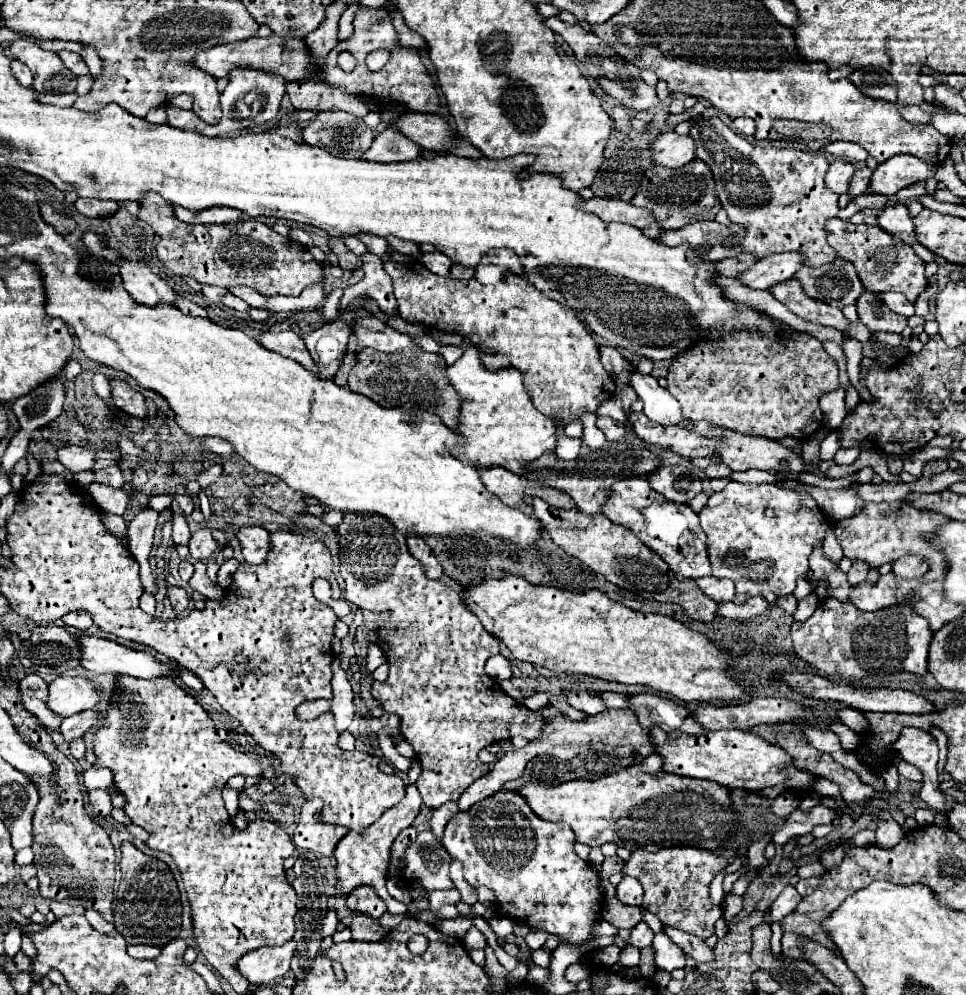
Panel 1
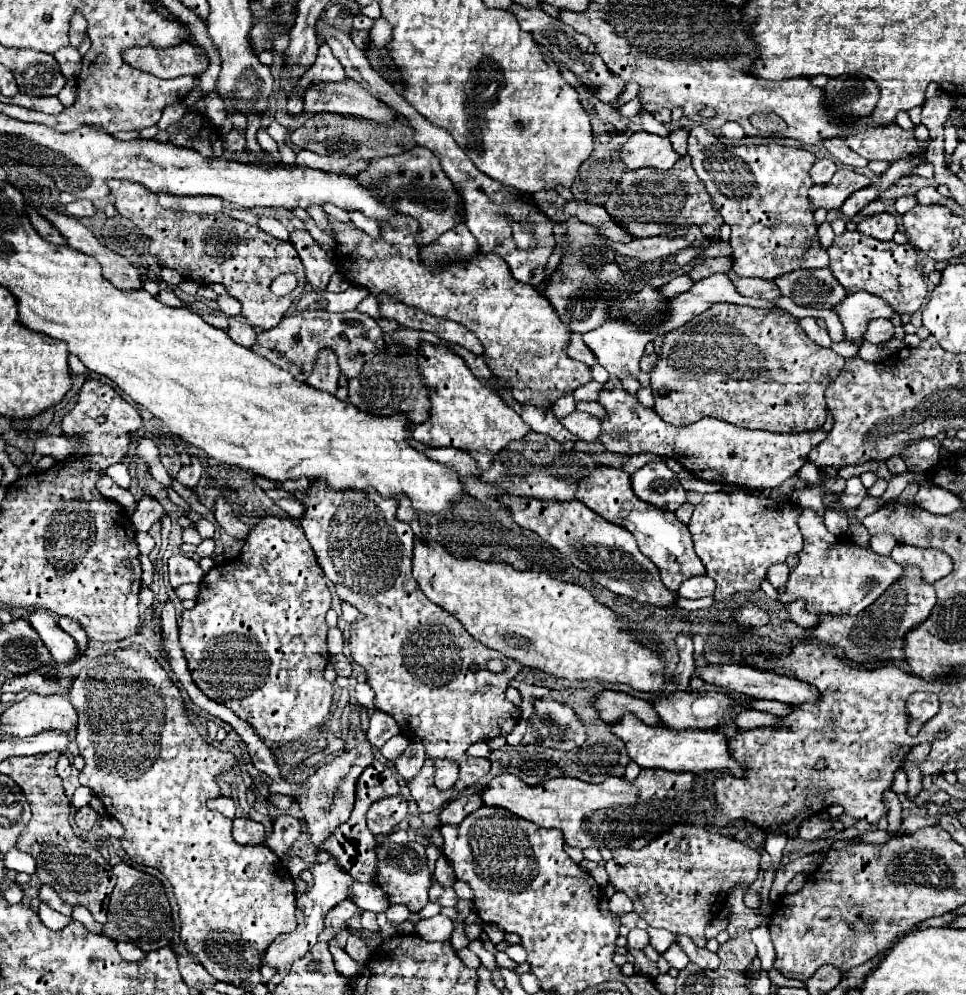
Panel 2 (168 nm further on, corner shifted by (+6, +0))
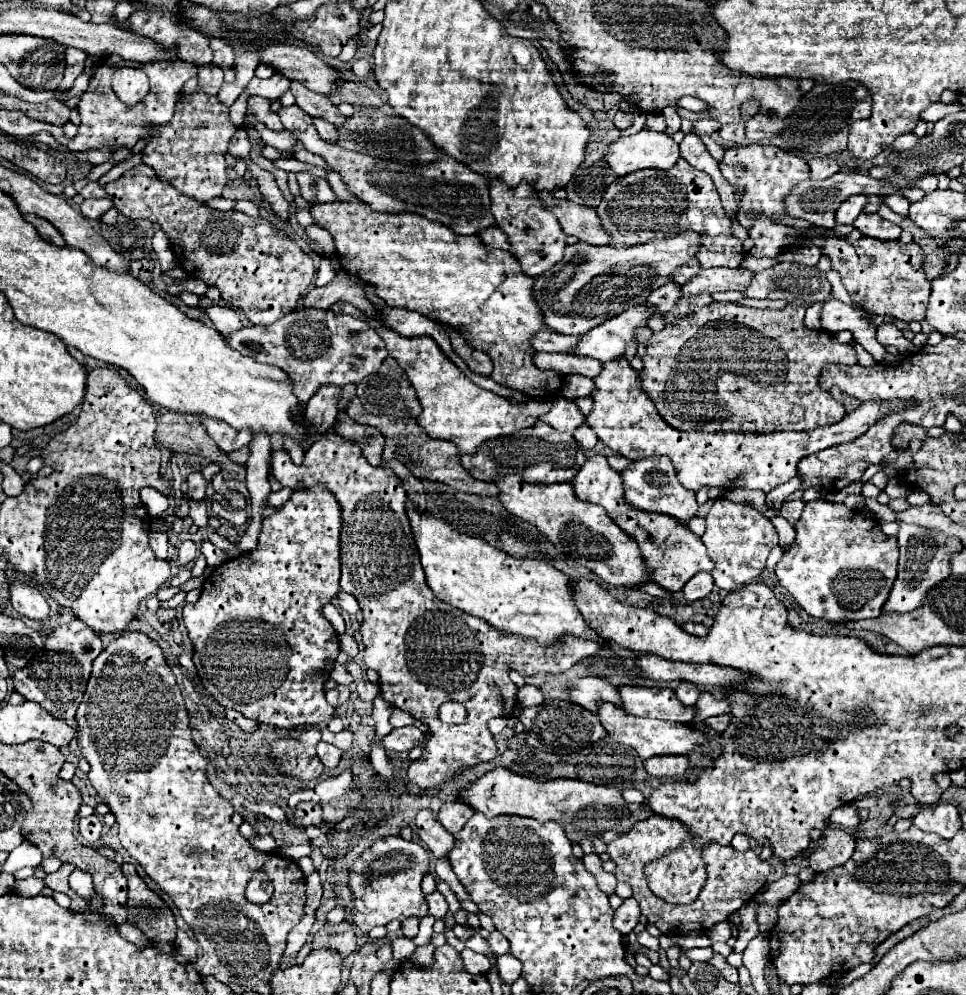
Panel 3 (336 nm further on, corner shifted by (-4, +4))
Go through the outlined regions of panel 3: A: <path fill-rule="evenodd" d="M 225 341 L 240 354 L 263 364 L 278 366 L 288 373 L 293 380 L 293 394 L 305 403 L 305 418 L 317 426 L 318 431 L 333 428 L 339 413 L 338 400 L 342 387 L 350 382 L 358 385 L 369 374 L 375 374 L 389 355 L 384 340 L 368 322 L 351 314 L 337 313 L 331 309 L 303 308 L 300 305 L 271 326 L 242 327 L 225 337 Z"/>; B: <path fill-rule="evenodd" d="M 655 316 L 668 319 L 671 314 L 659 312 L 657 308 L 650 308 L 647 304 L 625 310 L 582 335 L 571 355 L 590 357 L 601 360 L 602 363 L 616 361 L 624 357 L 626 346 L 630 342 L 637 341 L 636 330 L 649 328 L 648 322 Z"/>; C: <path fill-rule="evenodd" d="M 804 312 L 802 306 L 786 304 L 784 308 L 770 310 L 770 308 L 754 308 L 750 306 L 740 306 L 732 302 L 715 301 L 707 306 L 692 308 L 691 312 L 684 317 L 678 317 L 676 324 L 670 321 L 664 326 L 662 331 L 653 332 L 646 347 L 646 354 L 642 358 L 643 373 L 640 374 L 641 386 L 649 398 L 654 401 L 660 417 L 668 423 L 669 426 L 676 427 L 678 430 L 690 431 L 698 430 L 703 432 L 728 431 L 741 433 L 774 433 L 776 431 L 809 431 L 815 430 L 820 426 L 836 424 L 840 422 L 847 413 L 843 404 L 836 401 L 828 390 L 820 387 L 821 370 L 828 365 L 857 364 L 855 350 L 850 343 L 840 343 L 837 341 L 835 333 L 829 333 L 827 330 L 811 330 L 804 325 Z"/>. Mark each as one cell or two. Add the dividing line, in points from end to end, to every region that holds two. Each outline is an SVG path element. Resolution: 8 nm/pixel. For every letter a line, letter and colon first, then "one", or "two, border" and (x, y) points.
A: two, border (341, 387), (336, 384), (321, 384), (307, 400), (307, 403)
B: one
C: one

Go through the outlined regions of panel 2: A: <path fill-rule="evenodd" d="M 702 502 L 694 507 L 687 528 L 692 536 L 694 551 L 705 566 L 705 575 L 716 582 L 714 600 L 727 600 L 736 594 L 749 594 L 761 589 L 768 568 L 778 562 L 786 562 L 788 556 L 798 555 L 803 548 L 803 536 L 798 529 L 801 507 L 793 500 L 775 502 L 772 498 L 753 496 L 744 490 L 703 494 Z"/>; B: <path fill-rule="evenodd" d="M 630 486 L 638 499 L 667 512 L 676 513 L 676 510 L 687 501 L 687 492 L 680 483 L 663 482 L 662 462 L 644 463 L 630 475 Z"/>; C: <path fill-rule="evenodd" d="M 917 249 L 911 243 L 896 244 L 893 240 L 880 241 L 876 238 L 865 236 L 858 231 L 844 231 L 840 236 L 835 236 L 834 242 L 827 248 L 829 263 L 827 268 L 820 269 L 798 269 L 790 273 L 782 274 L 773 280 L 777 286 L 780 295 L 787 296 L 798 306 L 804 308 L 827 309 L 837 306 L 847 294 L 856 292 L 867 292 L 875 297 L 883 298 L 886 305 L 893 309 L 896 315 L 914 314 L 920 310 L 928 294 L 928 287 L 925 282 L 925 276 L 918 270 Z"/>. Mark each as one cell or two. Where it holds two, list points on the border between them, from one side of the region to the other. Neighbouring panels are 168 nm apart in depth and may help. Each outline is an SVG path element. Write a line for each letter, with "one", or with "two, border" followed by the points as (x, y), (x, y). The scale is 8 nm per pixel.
A: one
B: one
C: two, border (828, 267), (832, 276), (847, 293)

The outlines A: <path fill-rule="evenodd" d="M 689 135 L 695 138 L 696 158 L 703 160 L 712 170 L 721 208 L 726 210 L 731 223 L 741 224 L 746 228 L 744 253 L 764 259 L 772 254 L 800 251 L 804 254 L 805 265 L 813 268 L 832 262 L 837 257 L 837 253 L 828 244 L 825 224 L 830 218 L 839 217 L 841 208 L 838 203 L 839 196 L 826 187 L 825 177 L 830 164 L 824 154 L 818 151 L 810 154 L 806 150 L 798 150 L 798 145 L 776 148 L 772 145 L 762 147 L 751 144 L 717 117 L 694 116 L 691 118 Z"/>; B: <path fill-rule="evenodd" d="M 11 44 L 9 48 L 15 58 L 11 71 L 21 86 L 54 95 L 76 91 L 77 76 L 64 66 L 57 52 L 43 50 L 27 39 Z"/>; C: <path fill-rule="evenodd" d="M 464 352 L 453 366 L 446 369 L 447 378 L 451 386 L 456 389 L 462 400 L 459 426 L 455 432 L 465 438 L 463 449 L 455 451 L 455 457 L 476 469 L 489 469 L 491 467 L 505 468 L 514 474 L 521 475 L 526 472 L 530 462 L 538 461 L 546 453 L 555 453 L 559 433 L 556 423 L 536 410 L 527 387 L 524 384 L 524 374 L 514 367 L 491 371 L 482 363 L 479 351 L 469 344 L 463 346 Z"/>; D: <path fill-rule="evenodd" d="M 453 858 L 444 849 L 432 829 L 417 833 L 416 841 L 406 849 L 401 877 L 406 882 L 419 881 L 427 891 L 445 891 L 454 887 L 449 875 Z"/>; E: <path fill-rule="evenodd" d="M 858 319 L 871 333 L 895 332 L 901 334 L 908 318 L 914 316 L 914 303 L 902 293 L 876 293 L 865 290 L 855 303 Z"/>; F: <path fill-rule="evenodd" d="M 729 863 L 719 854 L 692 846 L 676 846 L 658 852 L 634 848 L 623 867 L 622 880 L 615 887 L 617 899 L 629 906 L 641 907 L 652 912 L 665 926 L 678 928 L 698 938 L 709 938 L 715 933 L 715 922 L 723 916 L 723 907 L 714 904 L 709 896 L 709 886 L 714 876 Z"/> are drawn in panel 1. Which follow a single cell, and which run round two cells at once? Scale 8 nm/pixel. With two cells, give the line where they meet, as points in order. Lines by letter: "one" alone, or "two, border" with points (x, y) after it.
A: one
B: two, border (15, 59), (17, 58), (21, 61), (31, 72), (33, 76), (31, 87)
C: one
D: one
E: two, border (880, 293), (880, 298), (890, 309), (907, 318)
F: two, border (624, 874), (631, 874), (639, 882), (642, 888), (641, 906)

